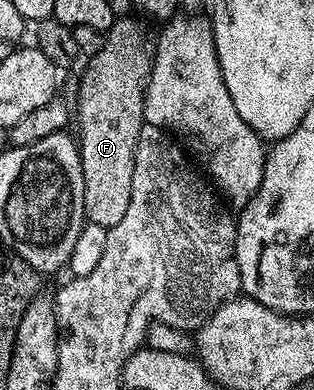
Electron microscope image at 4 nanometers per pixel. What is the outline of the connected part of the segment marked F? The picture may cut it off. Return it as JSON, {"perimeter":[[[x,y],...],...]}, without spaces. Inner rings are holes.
{"perimeter":[[[117,17],[109,31],[104,32],[103,49],[88,56],[85,72],[81,75],[81,84],[77,87],[77,107],[75,103],[75,127],[81,148],[83,165],[83,205],[85,219],[105,228],[119,225],[131,205],[131,177],[135,173],[135,145],[145,122],[145,86],[149,84],[153,68],[155,39],[145,32],[140,18]]]}

